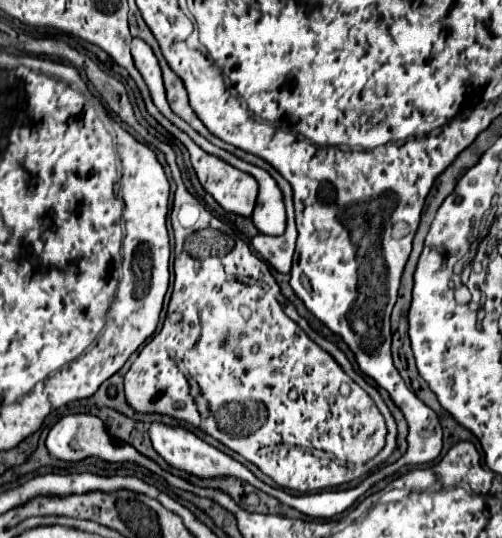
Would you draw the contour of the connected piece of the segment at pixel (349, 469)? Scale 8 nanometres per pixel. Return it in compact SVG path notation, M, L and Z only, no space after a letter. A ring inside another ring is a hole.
M21 36L21 40L23 40L23 48L29 54L37 54L37 56L43 54L49 58L63 60L75 68L83 68L97 92L103 94L103 100L107 102L109 110L117 114L125 124L129 124L135 132L139 132L147 144L157 146L165 154L165 160L171 166L171 174L177 184L177 190L173 196L173 210L171 210L171 224L173 224L173 234L175 234L175 262L173 262L175 286L173 286L171 302L167 308L167 318L163 322L162 329L151 340L147 340L137 360L125 374L127 402L139 412L169 414L177 420L185 420L197 428L203 428L207 434L223 442L227 448L235 450L237 454L243 454L243 458L253 462L273 482L277 482L283 488L297 490L297 492L317 492L323 488L337 488L355 478L361 478L363 476L363 472L359 472L361 466L372 471L382 465L397 446L395 444L397 424L387 406L381 408L385 418L375 406L379 400L383 400L379 390L373 388L362 374L355 371L351 362L347 360L347 356L337 348L336 344L319 336L307 322L302 325L303 317L298 314L292 303L285 304L283 312L275 294L269 290L265 292L265 286L269 284L261 278L273 278L269 266L263 266L263 260L257 260L257 256L233 232L229 224L211 216L187 192L185 184L181 182L181 171L175 164L175 152L172 146L166 141L151 136L135 120L133 106L127 98L125 86L99 67L90 70L93 62L89 61L85 55L79 54L77 50L73 50L65 42L59 42L53 38L27 38L27 36ZM183 204L193 204L201 212L199 222L195 222L189 228L181 226L177 220L177 212ZM302 326L309 336L301 330ZM317 452L321 452L327 458L317 458Z

